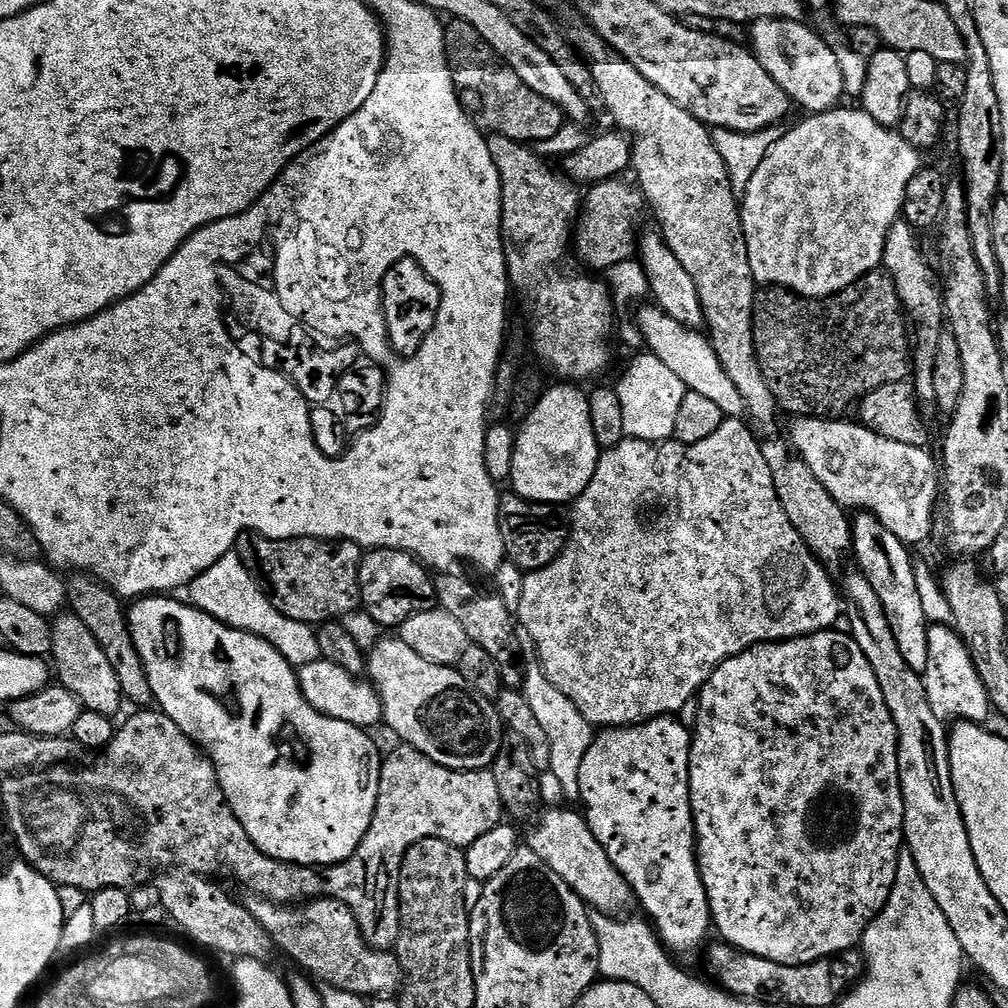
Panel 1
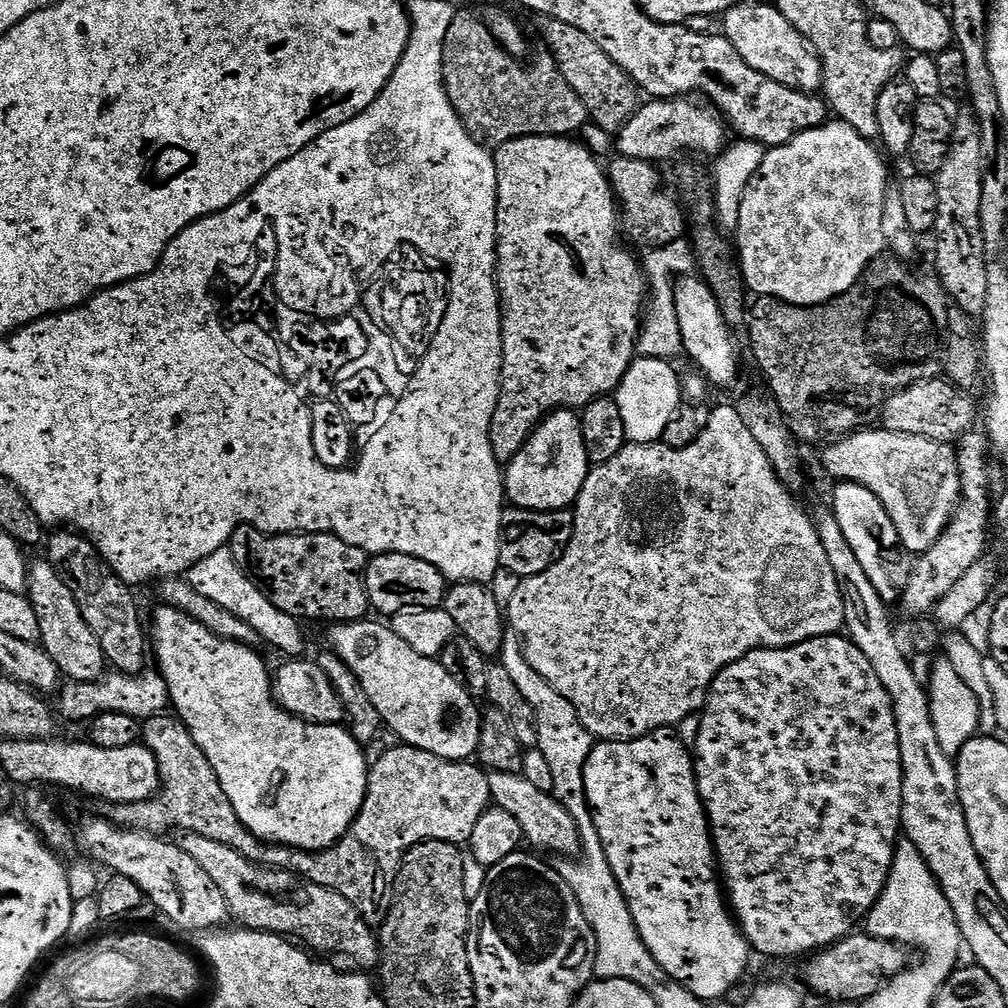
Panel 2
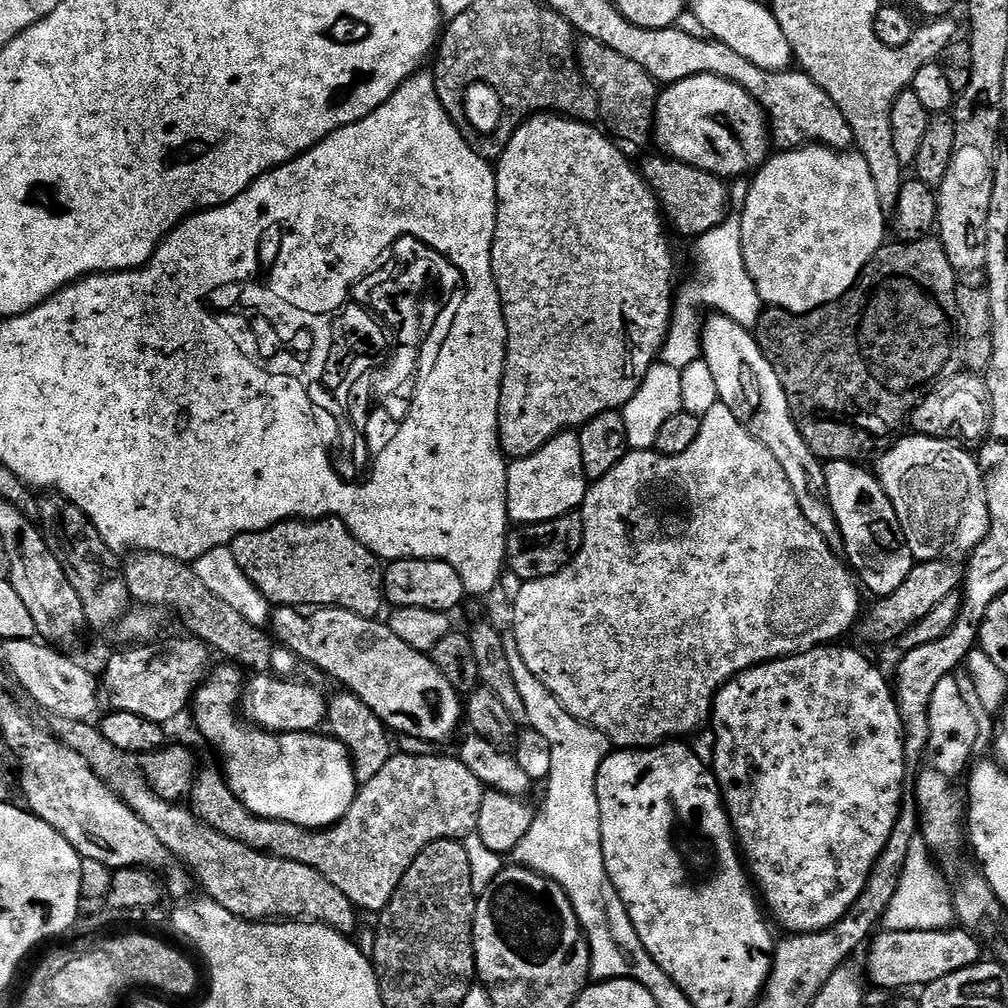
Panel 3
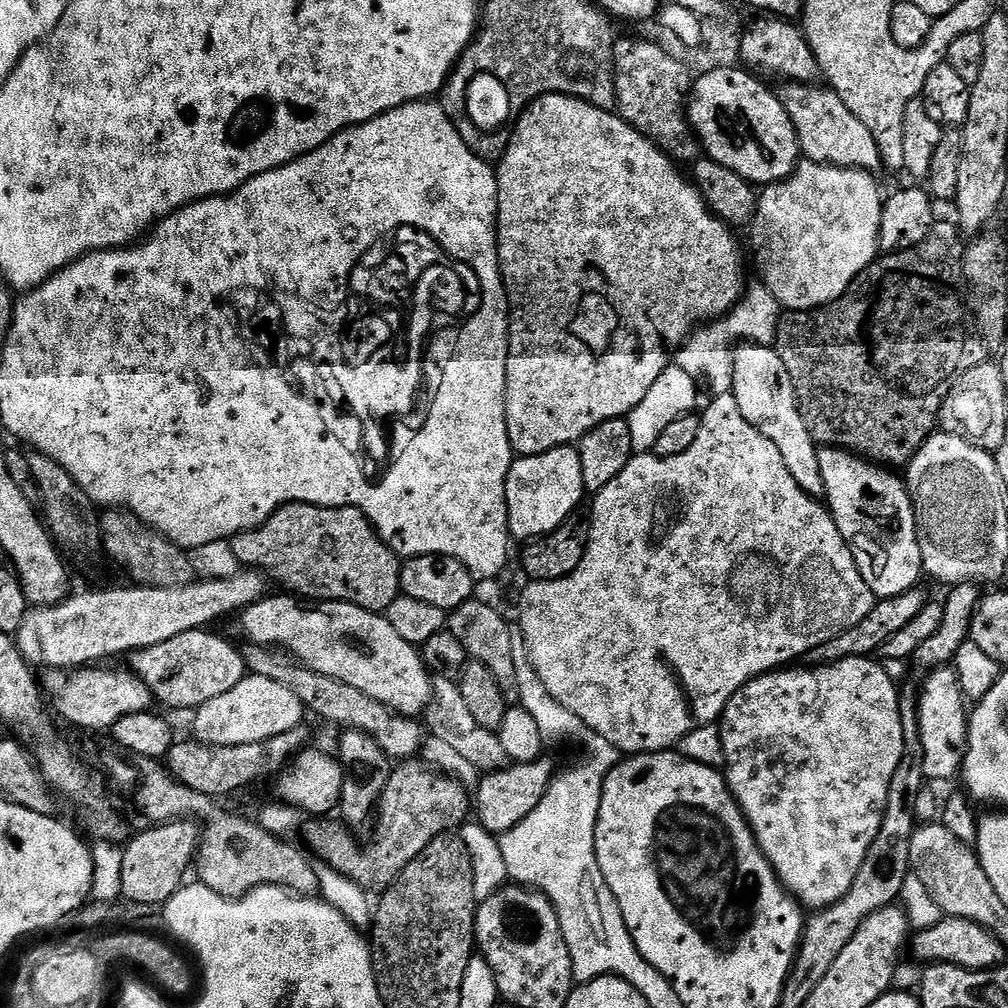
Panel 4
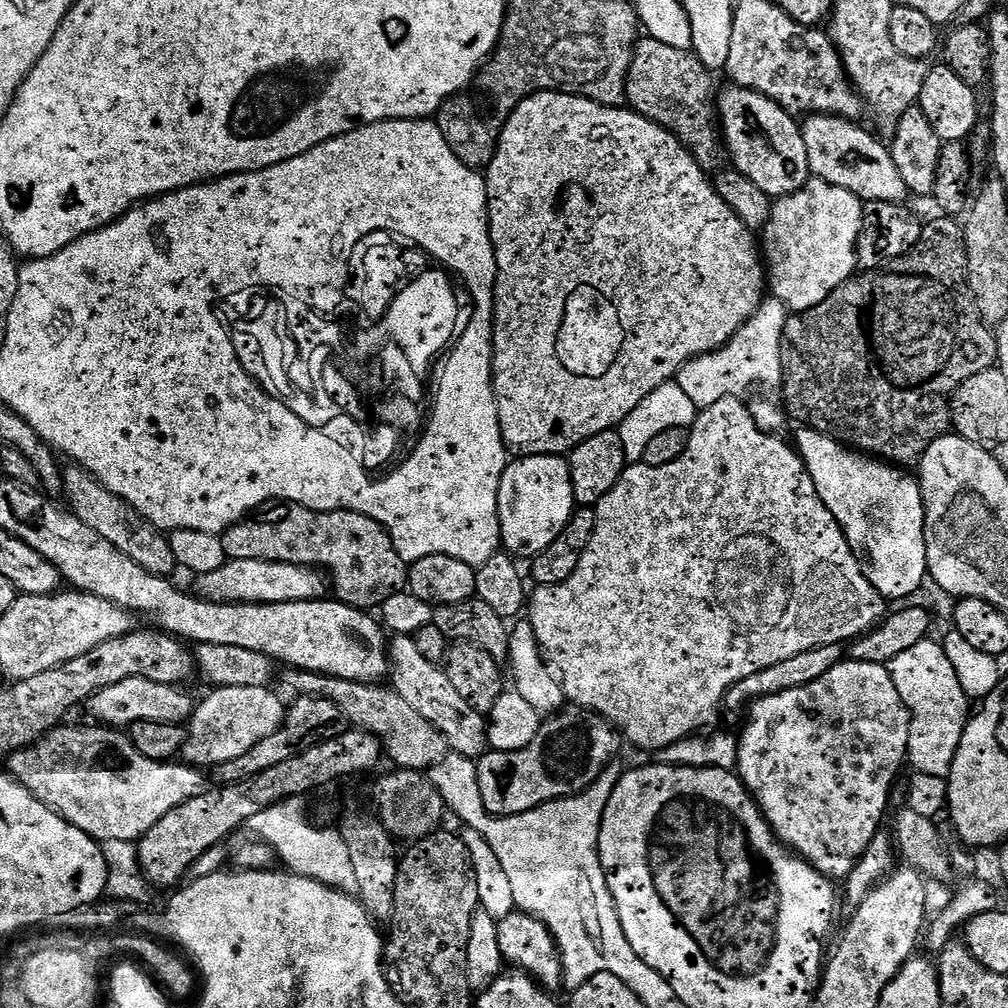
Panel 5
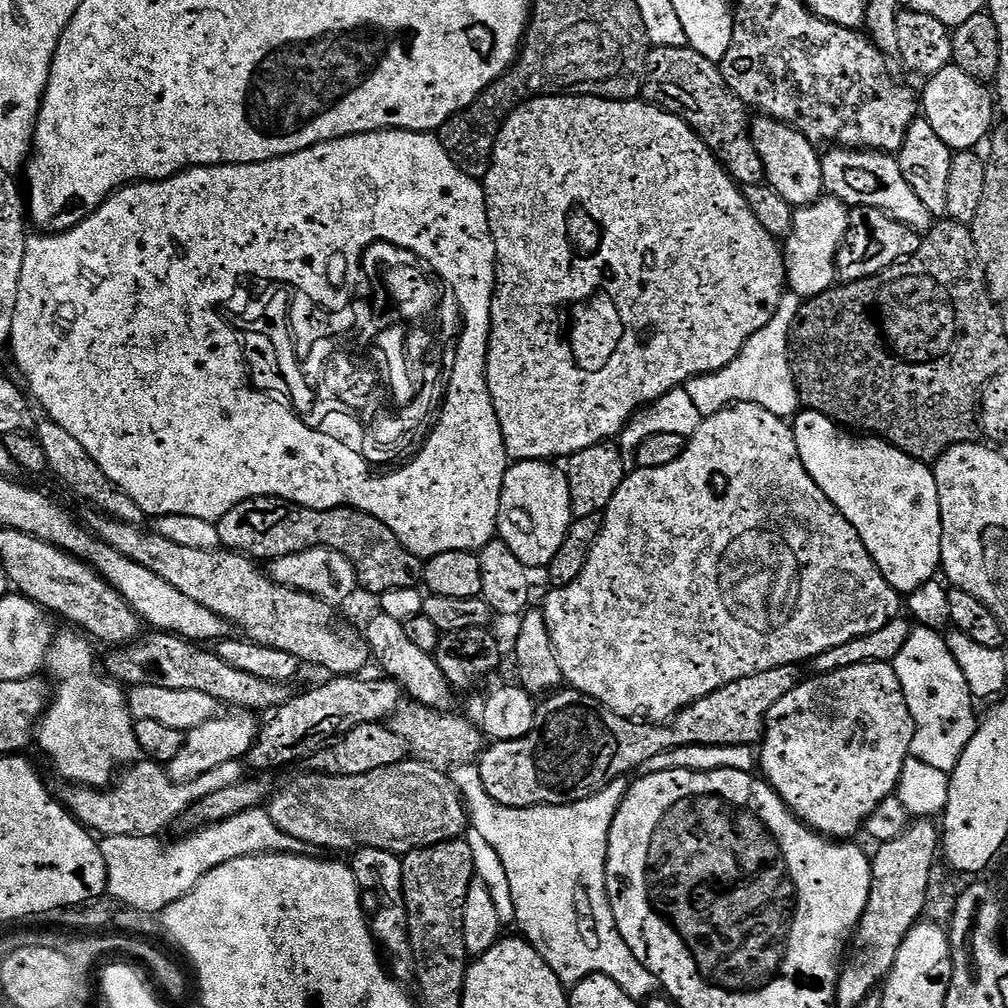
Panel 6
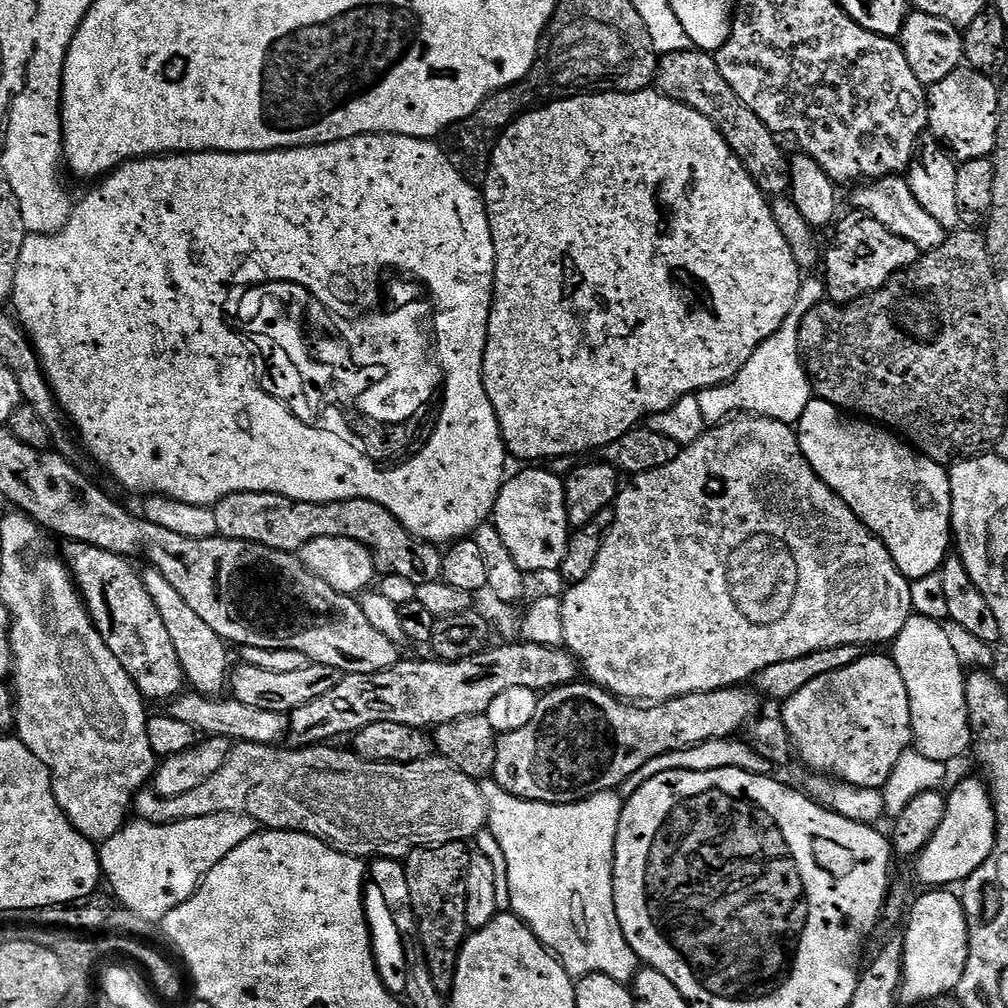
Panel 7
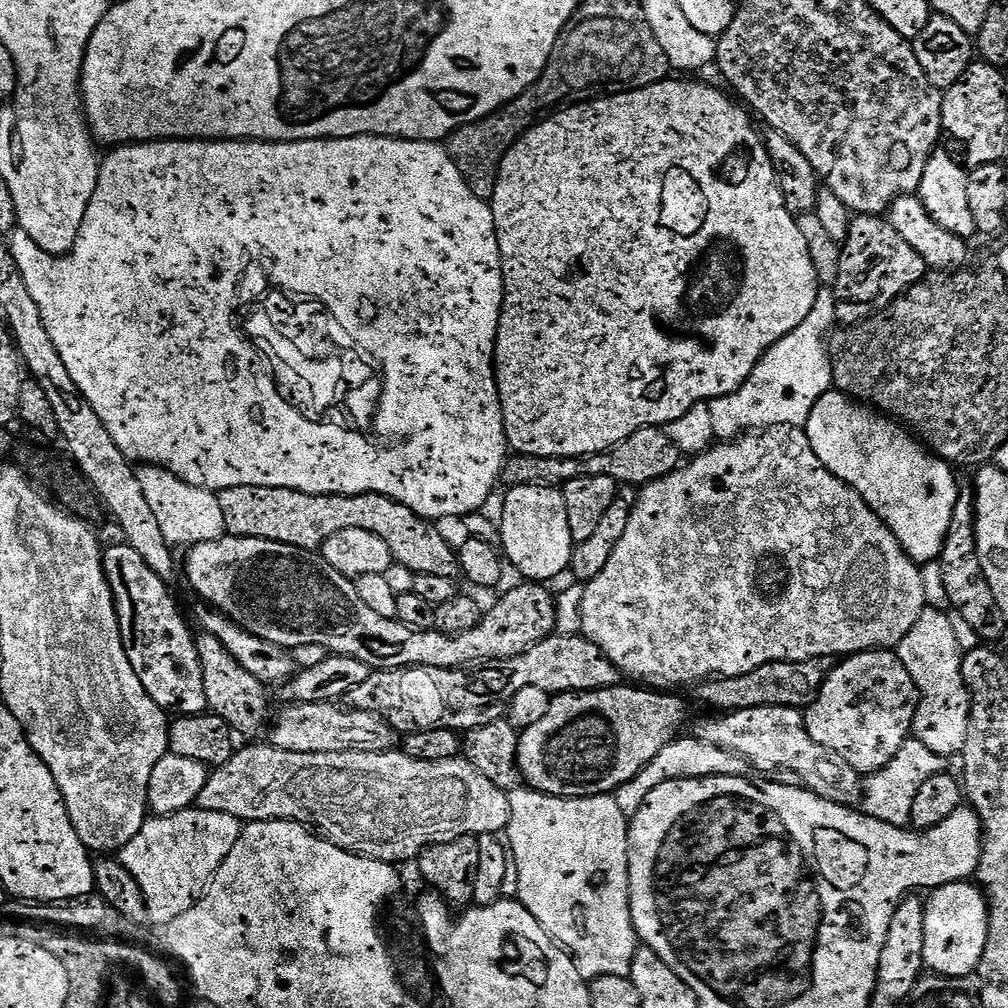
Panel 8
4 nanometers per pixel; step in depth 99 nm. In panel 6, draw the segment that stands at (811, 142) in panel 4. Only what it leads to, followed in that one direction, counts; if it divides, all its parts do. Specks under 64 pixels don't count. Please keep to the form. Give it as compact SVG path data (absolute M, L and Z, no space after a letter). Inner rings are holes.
M832 146L822 156L822 178L825 193L852 208L877 208L921 234L927 233L934 223L932 212L926 210L918 194L910 190L910 182L906 182L895 155L879 150Z

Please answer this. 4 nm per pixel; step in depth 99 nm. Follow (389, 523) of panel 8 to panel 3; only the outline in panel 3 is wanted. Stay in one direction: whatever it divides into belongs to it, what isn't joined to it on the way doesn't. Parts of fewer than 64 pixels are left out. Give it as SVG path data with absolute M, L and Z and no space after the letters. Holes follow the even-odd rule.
M335 516L311 522L286 520L261 532L243 532L233 538L230 547L246 578L258 586L258 590L273 606L301 608L304 604L310 604L313 608L341 608L367 620L377 619L381 615L379 612L386 608L384 568L380 557L362 546L362 542L358 542L358 538L354 538L354 534L350 534L347 526Z

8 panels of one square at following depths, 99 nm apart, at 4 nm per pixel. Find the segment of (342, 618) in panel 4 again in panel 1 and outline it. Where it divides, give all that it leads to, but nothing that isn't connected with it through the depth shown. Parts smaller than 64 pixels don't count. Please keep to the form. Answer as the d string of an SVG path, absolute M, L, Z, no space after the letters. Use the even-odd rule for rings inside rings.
M398 638L380 640L366 656L366 672L384 706L383 723L392 727L392 732L411 748L417 748L426 758L459 772L479 772L491 769L499 750L506 744L506 725L501 720L495 703L489 697L472 691L470 682L462 678L455 667L426 662L406 642Z

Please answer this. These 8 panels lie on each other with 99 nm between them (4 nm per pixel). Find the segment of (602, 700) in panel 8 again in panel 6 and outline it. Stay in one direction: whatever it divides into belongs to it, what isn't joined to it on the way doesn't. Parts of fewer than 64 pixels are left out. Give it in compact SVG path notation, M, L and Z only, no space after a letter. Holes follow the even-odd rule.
M787 664L786 666L778 666L774 670L762 670L762 674L750 674L750 678L738 678L738 682L730 682L726 686L722 686L722 690L714 690L714 694L706 694L706 698L698 698L698 702L694 702L690 706L686 706L671 720L662 724L649 724L647 722L637 722L635 720L627 720L618 714L611 712L606 706L602 706L594 698L590 698L581 692L571 690L557 690L547 697L536 709L536 719L539 721L535 728L528 736L522 738L514 738L513 741L495 741L489 743L481 752L478 761L480 769L480 777L482 778L482 786L486 790L486 794L490 798L494 798L494 802L498 802L502 806L510 806L511 808L537 808L539 804L573 804L574 802L582 802L586 798L590 798L594 794L602 791L612 780L618 780L627 777L627 772L632 772L635 768L640 768L643 764L651 765L658 758L658 754L663 752L673 752L675 748L689 748L690 746L744 746L752 748L759 745L764 739L764 723L770 714L770 710L774 710L774 705L780 699L786 698L786 694L790 694L790 690L794 690L802 682L801 669L795 664Z

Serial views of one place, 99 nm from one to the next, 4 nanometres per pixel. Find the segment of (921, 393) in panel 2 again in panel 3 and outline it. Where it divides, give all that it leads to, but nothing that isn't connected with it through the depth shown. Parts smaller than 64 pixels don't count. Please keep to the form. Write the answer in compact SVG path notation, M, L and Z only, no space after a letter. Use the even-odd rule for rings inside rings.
M964 375L966 376L958 377L953 384L944 385L944 382L937 383L927 393L929 396L925 400L923 397L917 403L916 409L912 411L910 417L910 428L912 424L911 431L915 435L933 436L939 440L950 440L953 442L968 442L964 440L980 442L988 435L990 390L986 390L986 382L983 375Z

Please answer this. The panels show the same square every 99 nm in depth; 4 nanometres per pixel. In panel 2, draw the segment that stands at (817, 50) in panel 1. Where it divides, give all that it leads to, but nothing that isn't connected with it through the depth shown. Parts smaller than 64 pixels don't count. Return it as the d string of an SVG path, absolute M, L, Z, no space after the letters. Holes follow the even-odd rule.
M746 2L742 6L732 8L723 13L723 36L731 42L734 50L742 54L746 66L758 70L758 74L766 74L766 78L774 78L774 82L782 82L782 86L790 86L799 92L816 94L821 91L824 82L824 66L820 56L812 49L805 38L771 3L752 4Z

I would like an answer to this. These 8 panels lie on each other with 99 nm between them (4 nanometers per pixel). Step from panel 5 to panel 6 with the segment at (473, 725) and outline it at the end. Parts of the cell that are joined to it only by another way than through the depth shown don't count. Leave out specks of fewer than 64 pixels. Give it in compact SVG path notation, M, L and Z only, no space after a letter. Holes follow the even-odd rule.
M376 614L376 617L368 624L366 639L370 649L370 656L373 661L380 663L380 668L385 677L395 680L405 693L408 692L413 701L427 708L435 708L438 712L447 712L452 708L452 695L454 689L448 683L448 679L442 674L435 655L421 650L414 646L407 636L403 623L383 614Z

